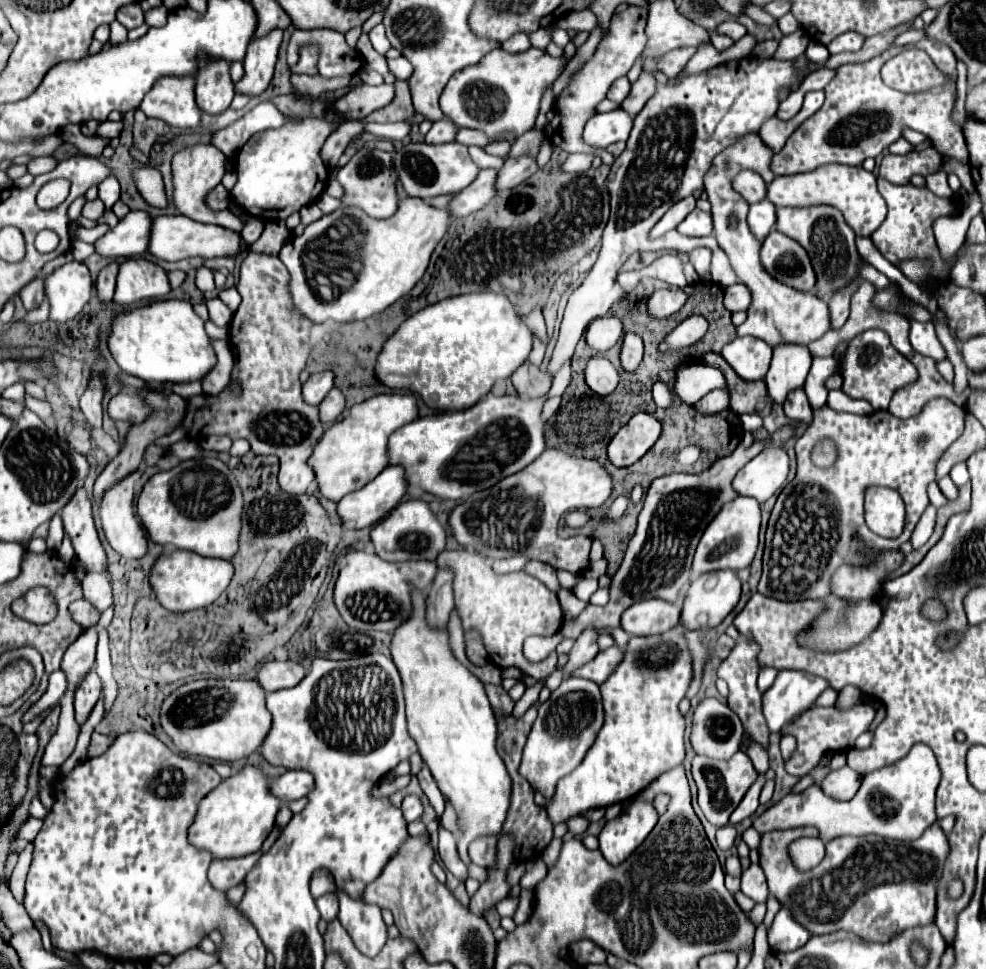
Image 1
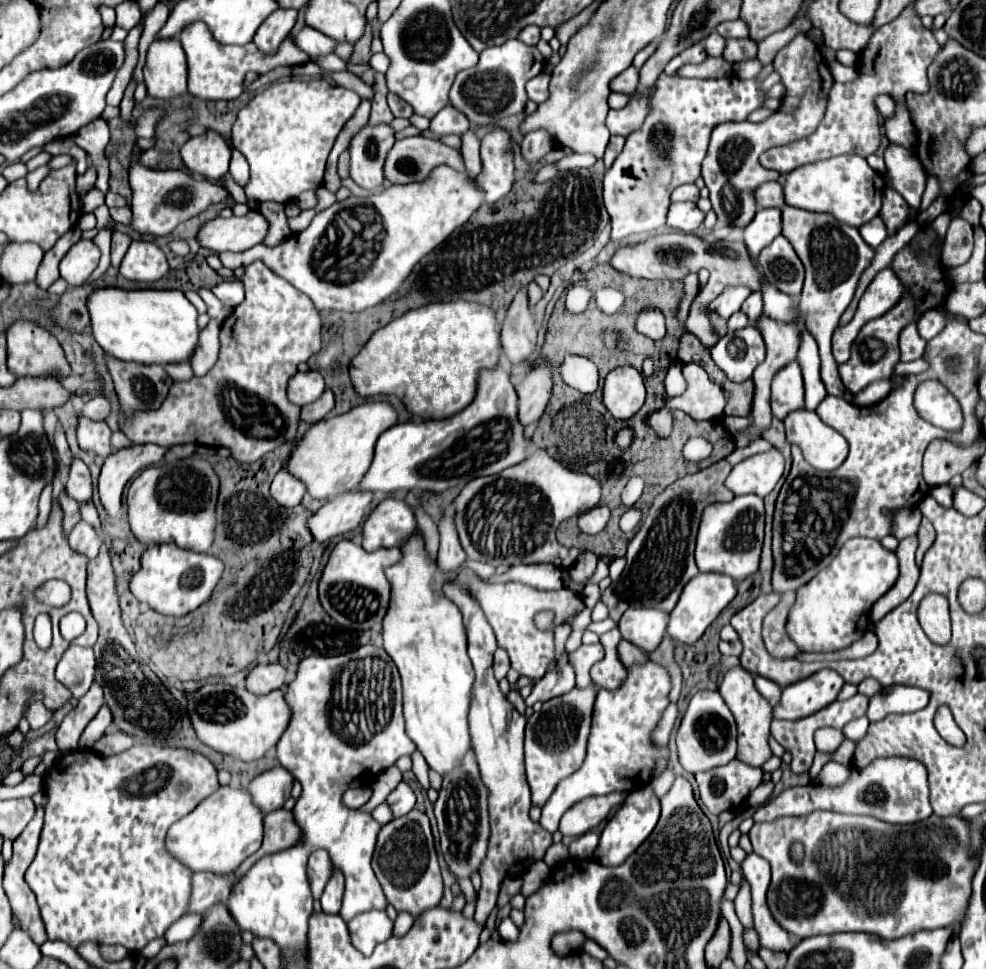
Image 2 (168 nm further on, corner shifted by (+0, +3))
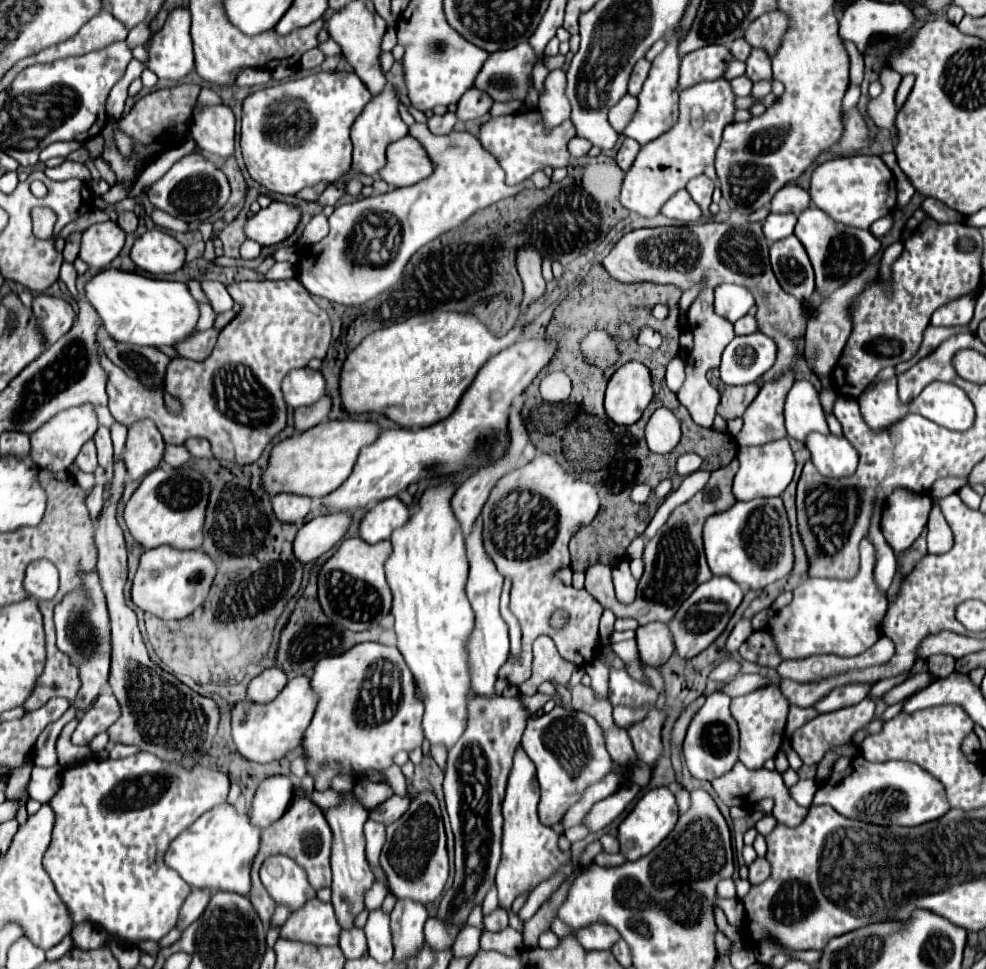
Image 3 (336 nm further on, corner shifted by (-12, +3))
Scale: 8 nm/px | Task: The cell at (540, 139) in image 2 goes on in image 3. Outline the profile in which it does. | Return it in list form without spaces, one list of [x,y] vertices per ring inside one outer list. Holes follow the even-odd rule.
[[[562,69],[550,71],[550,75],[546,77],[544,83],[546,83],[546,93],[540,95],[538,111],[540,111],[540,115],[544,119],[544,127],[548,131],[570,119],[570,103],[564,95],[566,73]]]

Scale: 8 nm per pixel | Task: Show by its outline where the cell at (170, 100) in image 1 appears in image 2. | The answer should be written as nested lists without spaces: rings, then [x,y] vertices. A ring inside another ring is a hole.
[[[176,37],[154,41],[148,47],[144,65],[144,83],[148,93],[160,99],[172,99],[186,91],[186,57]]]

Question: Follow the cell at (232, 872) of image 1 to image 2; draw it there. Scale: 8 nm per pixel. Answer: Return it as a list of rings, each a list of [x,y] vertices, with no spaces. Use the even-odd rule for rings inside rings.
[[[196,873],[192,877],[192,895],[186,913],[204,915],[212,905],[226,903],[232,889],[232,875],[218,877],[212,873]]]

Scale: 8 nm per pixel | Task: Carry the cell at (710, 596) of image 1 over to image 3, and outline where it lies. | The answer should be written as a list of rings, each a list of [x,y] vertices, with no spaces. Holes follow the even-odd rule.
[[[712,577],[710,581],[702,583],[690,595],[690,599],[686,599],[682,603],[682,607],[678,609],[674,619],[668,623],[672,637],[674,637],[676,653],[686,659],[702,653],[724,631],[724,627],[728,625],[736,607],[742,603],[742,597],[744,597],[742,587],[738,583],[734,583],[730,577]]]

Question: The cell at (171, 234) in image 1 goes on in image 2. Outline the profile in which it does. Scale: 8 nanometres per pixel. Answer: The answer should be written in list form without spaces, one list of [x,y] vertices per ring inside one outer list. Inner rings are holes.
[[[258,209],[248,211],[242,217],[230,217],[230,219],[214,219],[208,221],[198,235],[198,241],[202,247],[208,247],[216,253],[222,251],[246,251],[258,243],[264,241],[268,233],[268,221],[262,217]]]

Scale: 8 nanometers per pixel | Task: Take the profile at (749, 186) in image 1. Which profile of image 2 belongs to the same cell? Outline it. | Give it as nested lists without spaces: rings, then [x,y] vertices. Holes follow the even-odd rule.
[[[770,181],[770,183],[760,185],[754,195],[756,195],[758,207],[784,207],[786,205],[784,191],[778,181]]]

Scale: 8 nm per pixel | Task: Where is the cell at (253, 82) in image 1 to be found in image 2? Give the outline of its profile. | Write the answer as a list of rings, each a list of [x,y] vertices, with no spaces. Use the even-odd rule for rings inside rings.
[[[276,9],[254,35],[254,43],[262,53],[274,53],[282,39],[292,31],[298,19],[296,9]]]

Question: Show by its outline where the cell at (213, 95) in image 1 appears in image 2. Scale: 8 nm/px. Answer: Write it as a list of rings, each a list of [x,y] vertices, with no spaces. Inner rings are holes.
[[[194,21],[194,25],[186,25],[180,33],[180,43],[188,59],[188,91],[202,99],[236,99],[242,93],[242,81],[248,71],[256,71],[260,75],[282,65],[290,65],[290,67],[304,65],[310,59],[306,57],[306,53],[302,53],[302,49],[298,49],[298,45],[290,35],[280,43],[274,55],[264,55],[258,51],[254,43],[222,45],[214,41],[210,29],[202,25],[202,21]]]

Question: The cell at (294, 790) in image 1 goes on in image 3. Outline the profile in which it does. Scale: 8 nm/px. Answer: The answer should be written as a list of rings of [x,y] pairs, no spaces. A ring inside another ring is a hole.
[[[274,775],[264,779],[254,795],[252,823],[258,825],[260,829],[266,829],[270,823],[274,823],[286,813],[292,799],[294,799],[294,785],[290,777]]]

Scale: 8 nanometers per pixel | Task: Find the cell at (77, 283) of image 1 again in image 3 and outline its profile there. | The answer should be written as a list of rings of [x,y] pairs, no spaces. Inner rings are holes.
[[[114,221],[90,225],[82,233],[78,257],[88,265],[90,271],[102,271],[120,253],[120,249],[124,247],[124,239],[126,233]]]

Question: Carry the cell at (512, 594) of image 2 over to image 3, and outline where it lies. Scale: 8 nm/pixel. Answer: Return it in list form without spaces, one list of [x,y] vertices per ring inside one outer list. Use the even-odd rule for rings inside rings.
[[[538,453],[528,465],[506,473],[490,491],[482,509],[482,543],[496,569],[512,577],[510,611],[516,615],[522,629],[520,659],[508,661],[500,669],[500,677],[508,677],[512,685],[520,685],[530,677],[532,643],[540,635],[552,637],[558,653],[574,665],[588,665],[594,659],[602,605],[586,589],[564,585],[564,591],[560,591],[560,581],[554,577],[554,571],[570,565],[568,541],[582,525],[588,525],[596,517],[598,509],[598,489],[594,489],[592,483],[574,479],[546,453]],[[554,609],[566,609],[570,613],[564,633],[548,625]]]

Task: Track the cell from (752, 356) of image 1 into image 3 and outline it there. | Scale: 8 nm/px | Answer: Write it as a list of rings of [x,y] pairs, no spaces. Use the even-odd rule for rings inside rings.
[[[756,331],[734,337],[724,349],[720,379],[728,385],[748,385],[758,381],[774,363],[778,347],[774,339]]]

